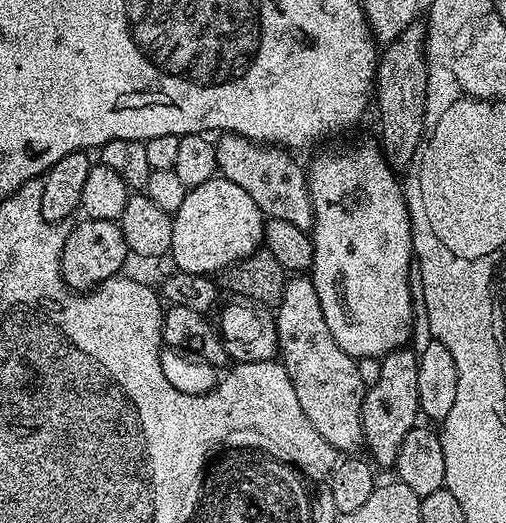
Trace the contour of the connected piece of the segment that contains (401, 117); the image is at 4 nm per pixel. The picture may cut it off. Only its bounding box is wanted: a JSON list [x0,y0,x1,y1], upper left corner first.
[373,23,427,172]

